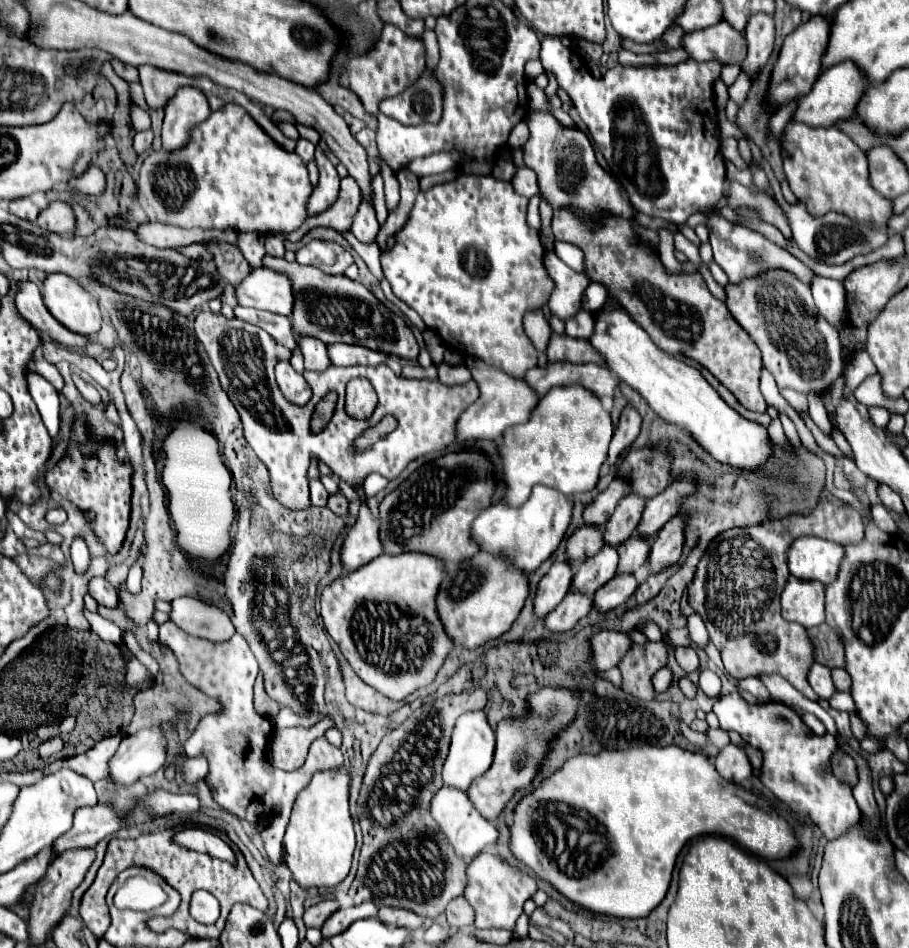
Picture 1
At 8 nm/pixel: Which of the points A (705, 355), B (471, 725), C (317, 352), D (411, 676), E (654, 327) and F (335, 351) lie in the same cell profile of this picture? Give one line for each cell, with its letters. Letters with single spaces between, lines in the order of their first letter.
A E
B
C
D
F

